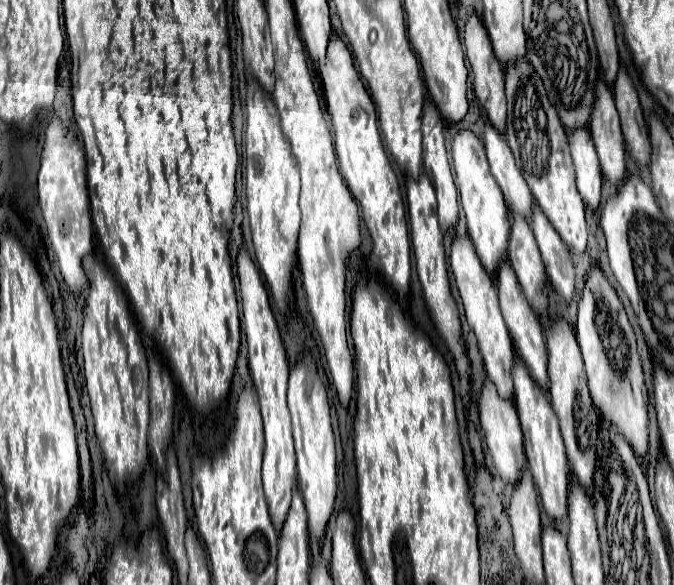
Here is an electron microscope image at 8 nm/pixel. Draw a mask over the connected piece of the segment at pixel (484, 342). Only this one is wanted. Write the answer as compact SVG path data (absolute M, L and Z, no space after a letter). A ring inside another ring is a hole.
M468 235L456 237L452 241L450 267L452 267L452 275L456 279L456 287L460 291L462 303L464 303L468 325L476 333L478 347L480 347L480 353L484 357L486 375L498 387L500 397L512 399L512 377L510 377L510 371L512 371L512 363L514 363L514 345L512 345L508 327L506 327L504 317L502 317L500 307L498 307L498 291L496 291L494 279L482 267L480 259L476 255L476 249L474 249L474 245L472 245Z

